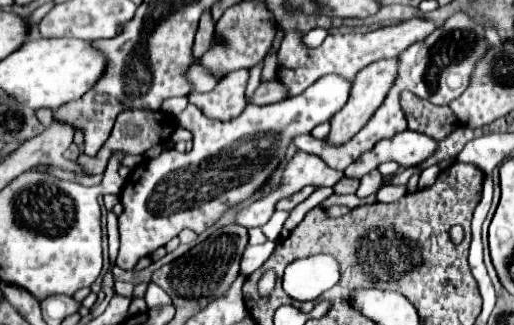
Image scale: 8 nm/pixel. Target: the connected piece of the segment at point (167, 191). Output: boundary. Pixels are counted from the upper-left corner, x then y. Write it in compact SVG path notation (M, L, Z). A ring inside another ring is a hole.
M329 74L299 96L271 106L249 104L241 116L229 122L209 120L199 108L189 104L177 116L177 124L193 132L193 148L189 152L170 148L153 160L143 160L125 182L121 192L123 214L119 216L121 248L117 266L133 270L139 258L165 246L183 228L201 234L219 222L227 210L249 200L267 182L271 170L283 162L293 136L309 134L317 124L331 120L345 106L349 90L351 82Z

